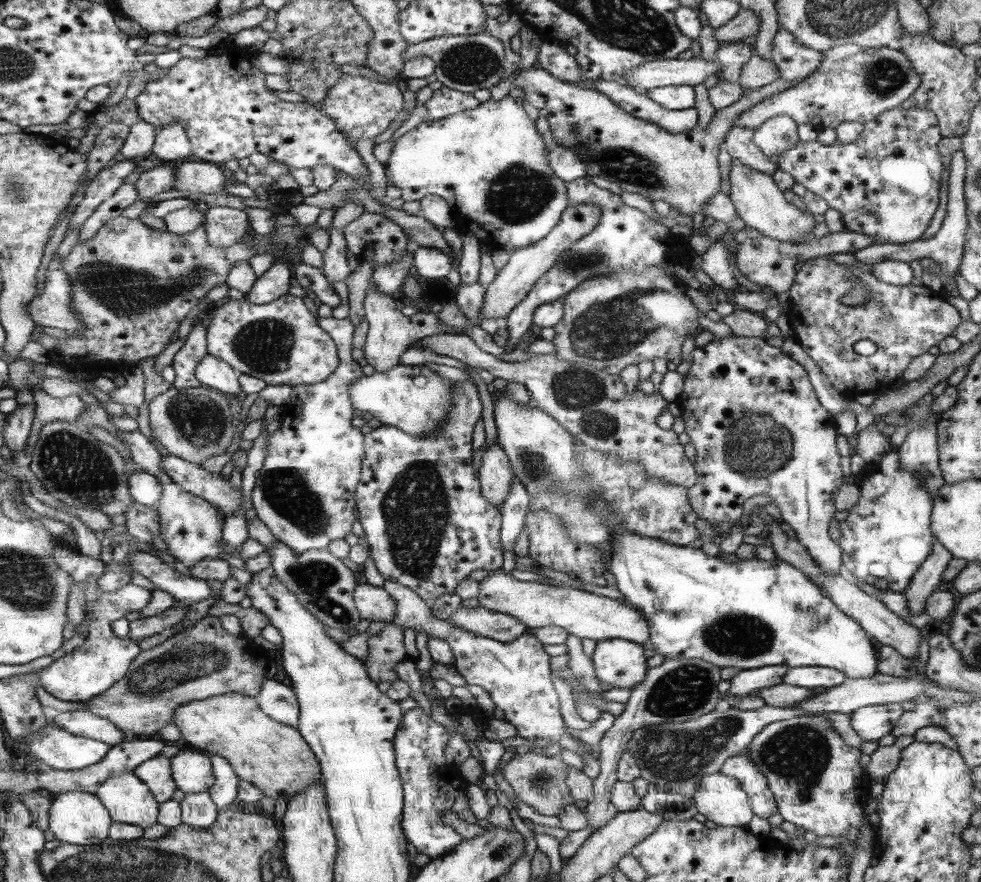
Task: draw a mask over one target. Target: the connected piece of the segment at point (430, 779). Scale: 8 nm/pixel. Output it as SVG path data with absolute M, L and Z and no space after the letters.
M420 706L403 714L394 738L396 766L399 766L404 790L404 835L419 854L427 854L431 859L452 853L464 842L464 837L458 834L452 825L444 822L444 812L451 810L460 820L470 824L476 823L477 820L466 797L466 788L470 783L462 776L446 776L446 772L442 772L447 757L444 756L444 750L448 750L449 740L451 738L446 728L434 722Z

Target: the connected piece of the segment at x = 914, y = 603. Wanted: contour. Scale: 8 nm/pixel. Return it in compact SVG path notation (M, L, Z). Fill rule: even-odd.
M935 539L932 554L920 566L920 570L908 585L908 589L902 593L906 598L907 606L910 607L910 615L924 614L927 599L943 580L944 570L947 570L953 558L947 547Z

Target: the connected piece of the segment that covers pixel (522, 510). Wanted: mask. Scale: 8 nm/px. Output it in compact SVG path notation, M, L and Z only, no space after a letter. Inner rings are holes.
M513 477L511 492L504 504L499 508L502 514L502 543L504 551L513 548L516 538L525 528L526 515L529 513L529 504L532 500L531 494L521 483L521 480Z

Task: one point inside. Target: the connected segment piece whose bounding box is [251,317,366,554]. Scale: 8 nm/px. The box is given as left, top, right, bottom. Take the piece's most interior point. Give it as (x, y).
(305, 493)

